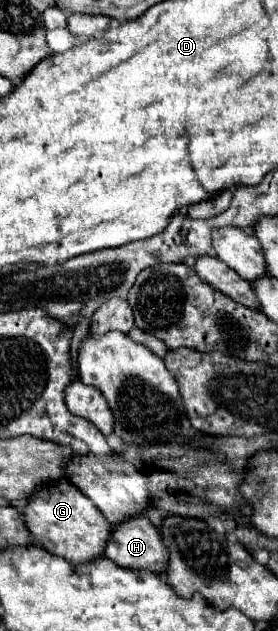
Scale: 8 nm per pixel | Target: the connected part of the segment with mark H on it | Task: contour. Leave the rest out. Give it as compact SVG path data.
M138 516L114 528L104 556L122 568L164 574L168 566L166 552L158 528L146 516Z

